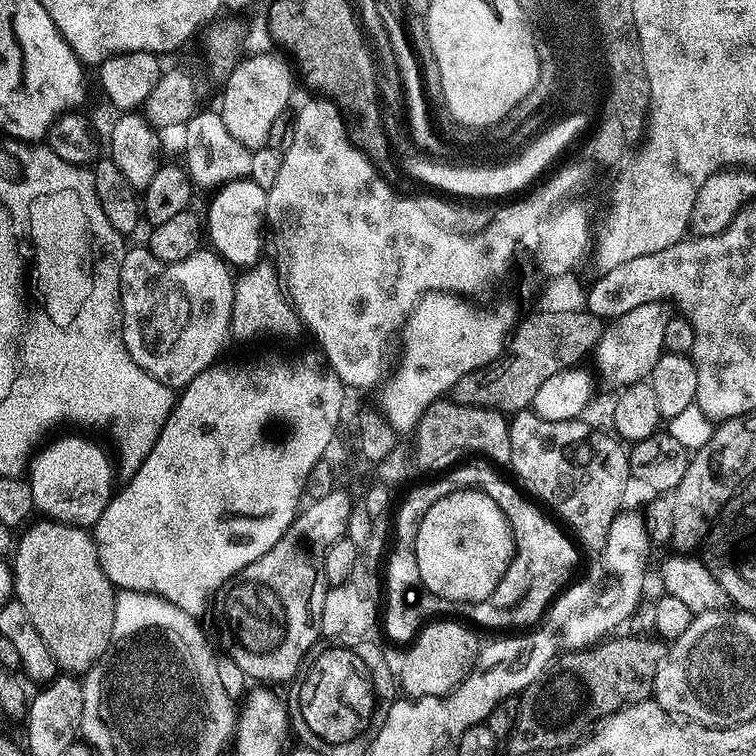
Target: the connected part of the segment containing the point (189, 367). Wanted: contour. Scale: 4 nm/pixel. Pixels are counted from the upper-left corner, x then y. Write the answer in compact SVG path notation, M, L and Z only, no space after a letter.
M129 247L120 259L120 317L122 338L130 358L167 388L184 389L202 370L217 363L216 355L223 350L232 332L235 293L233 269L214 250L201 250L182 262L167 264L154 258L147 247Z

